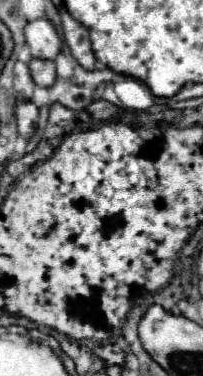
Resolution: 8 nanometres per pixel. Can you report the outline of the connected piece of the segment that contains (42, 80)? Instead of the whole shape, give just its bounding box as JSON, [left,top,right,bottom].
[29,59,57,87]

